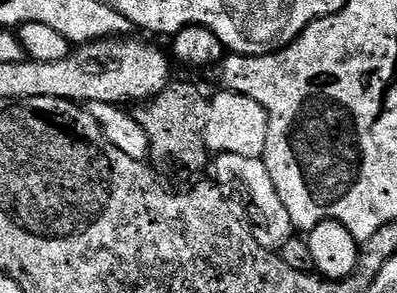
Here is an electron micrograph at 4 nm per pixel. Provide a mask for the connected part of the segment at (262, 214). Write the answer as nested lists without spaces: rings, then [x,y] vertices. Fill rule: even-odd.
[[[218,153],[212,162],[211,173],[212,169],[216,184],[222,190],[232,194],[234,198],[237,196],[241,200],[246,213],[244,216],[251,226],[253,238],[262,247],[274,251],[280,250],[283,242],[288,237],[294,236],[295,230],[291,223],[291,215],[287,215],[287,207],[283,207],[283,199],[279,199],[279,191],[275,191],[275,183],[271,183],[271,175],[262,158],[247,159],[247,155]]]

